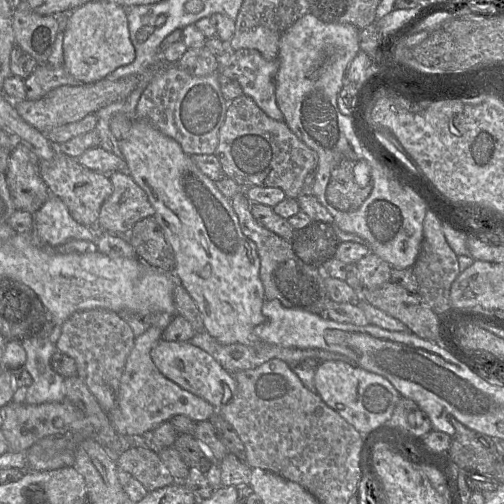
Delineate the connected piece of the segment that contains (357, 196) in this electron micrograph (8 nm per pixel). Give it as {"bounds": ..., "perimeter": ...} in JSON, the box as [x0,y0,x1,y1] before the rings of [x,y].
{"bounds":[326,158,372,212],"perimeter":[[[343,158],[332,171],[326,188],[328,203],[343,212],[357,210],[372,190],[369,166],[354,165],[355,162]]]}

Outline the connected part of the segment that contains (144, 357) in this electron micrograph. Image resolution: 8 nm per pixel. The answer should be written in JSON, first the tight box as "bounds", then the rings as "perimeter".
{"bounds":[109,326,217,437],"perimeter":[[[150,326],[135,338],[133,349],[126,361],[120,381],[118,405],[109,413],[111,423],[117,433],[123,436],[140,437],[176,415],[185,415],[195,422],[209,420],[217,409],[205,399],[183,389],[164,376],[151,357],[152,348],[159,342],[163,331]]]}

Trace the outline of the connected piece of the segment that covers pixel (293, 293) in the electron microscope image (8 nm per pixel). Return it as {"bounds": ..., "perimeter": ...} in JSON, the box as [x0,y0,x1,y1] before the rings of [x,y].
{"bounds":[231,190,331,316],"perimeter":[[[245,190],[235,195],[231,199],[231,204],[238,216],[243,234],[256,244],[260,258],[260,279],[264,287],[266,300],[278,300],[286,308],[303,310],[324,316],[326,304],[331,300],[325,286],[326,277],[329,276],[324,275],[322,269],[302,261],[294,252],[291,241],[283,239],[256,221],[251,213],[251,201],[246,196]]]}

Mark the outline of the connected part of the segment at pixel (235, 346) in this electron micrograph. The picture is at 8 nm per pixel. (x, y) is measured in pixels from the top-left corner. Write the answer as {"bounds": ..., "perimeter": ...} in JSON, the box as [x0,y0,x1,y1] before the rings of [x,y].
{"bounds":[189,330,357,374],"perimeter":[[[206,330],[196,333],[196,335],[191,338],[189,342],[210,354],[215,360],[217,360],[221,364],[223,368],[225,368],[231,374],[235,374],[242,370],[257,368],[258,366],[264,364],[271,359],[280,359],[289,364],[291,367],[299,364],[307,358],[316,359],[318,361],[318,366],[320,363],[327,360],[340,360],[351,365],[357,365],[352,359],[345,355],[318,348],[300,349],[294,347],[283,347],[269,343],[255,343],[254,345],[233,343],[225,345],[217,341]]]}

